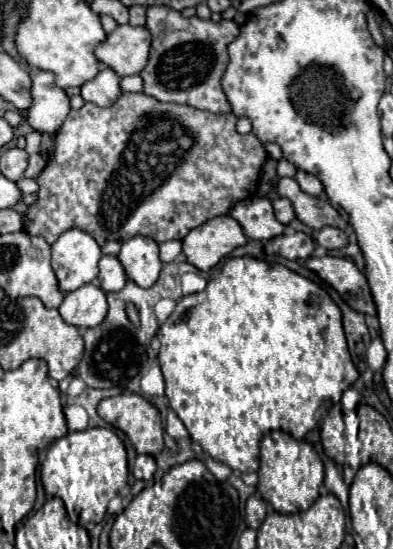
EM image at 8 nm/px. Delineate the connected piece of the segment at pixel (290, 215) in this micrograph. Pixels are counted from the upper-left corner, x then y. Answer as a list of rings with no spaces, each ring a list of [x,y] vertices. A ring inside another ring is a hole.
[[[278,197],[278,199],[272,201],[272,205],[274,205],[274,215],[276,215],[276,219],[278,219],[280,223],[284,223],[284,225],[288,225],[288,223],[296,217],[296,215],[294,215],[294,209],[292,209],[292,203],[290,203],[288,199]]]

